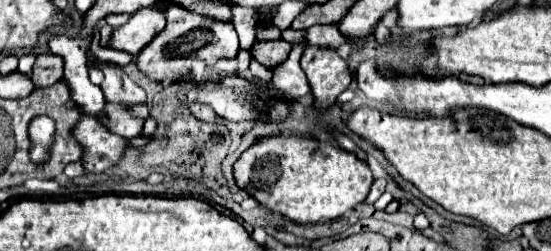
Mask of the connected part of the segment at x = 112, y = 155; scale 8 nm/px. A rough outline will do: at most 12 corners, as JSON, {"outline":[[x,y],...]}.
{"outline":[[83,115],[75,137],[87,145],[83,165],[103,173],[117,165],[129,139]]}

